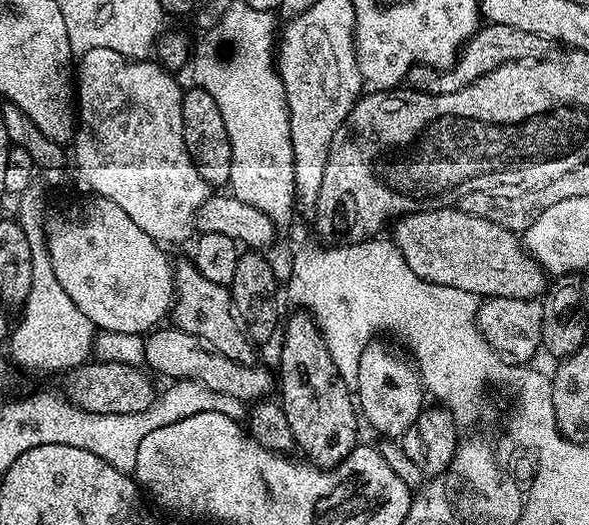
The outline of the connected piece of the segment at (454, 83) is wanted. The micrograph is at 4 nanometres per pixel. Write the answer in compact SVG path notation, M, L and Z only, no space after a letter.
M496 22L483 24L463 45L453 65L445 70L435 70L431 66L414 66L407 74L405 86L406 89L416 90L422 94L452 94L481 80L489 72L504 66L506 62L538 59L544 53L543 46L545 47L544 39L529 32L521 32L517 28L509 28L505 24Z

